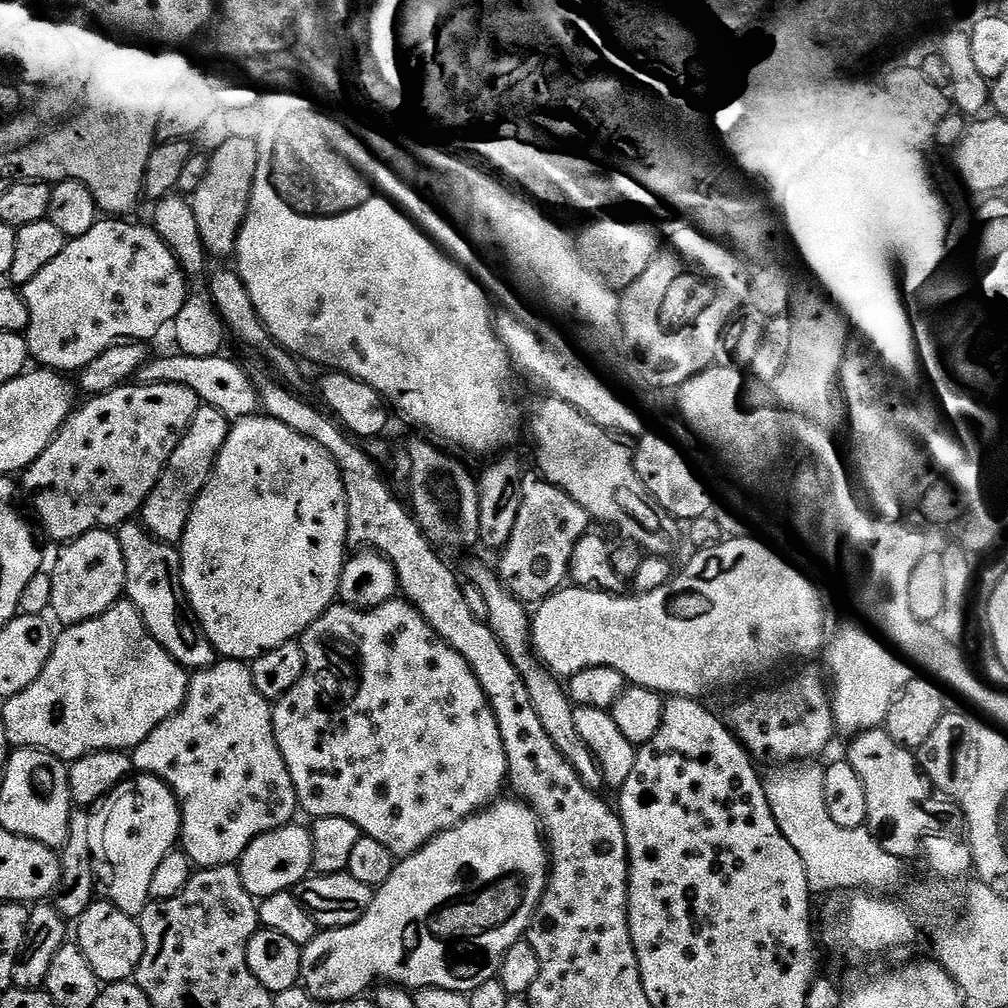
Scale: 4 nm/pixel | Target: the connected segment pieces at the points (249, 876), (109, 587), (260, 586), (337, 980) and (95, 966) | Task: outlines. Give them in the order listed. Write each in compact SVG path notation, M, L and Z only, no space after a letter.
M299 822L279 828L277 832L268 832L264 836L254 838L250 846L240 855L238 861L242 886L254 898L273 896L286 892L309 879L314 868L314 836Z
M108 530L91 532L67 541L61 548L49 575L51 615L56 615L61 625L71 626L98 618L113 608L124 592L124 560L117 537Z
M236 428L229 436L223 437L220 452L216 455L216 463L213 464L208 479L197 491L196 498L189 507L188 521L178 545L178 551L180 551L179 591L182 593L183 599L184 596L188 599L188 608L196 615L197 622L195 621L195 623L198 625L203 639L211 645L212 651L217 657L228 662L251 662L278 646L293 643L319 616L324 615L333 607L332 600L334 604L338 596L338 577L342 567L342 559L340 560L342 524L338 519L336 507L332 505L332 500L328 497L327 487L307 471L293 466L276 449L271 448L253 433L252 436L250 433Z
M501 798L491 808L483 809L475 816L469 816L458 827L436 836L425 848L419 848L414 855L401 859L393 867L388 881L382 887L375 889L366 914L362 914L362 918L358 918L358 922L354 922L354 926L317 931L311 942L303 945L298 956L298 976L302 981L302 987L307 990L313 1000L321 1005L340 1003L343 1005L347 1001L363 997L367 993L364 991L368 987L371 989L377 983L377 981L375 982L376 976L380 982L391 982L404 990L441 988L447 992L470 993L478 986L482 986L482 982L497 979L502 958L515 944L521 943L522 937L528 931L528 924L532 921L533 914L536 913L536 907L540 904L540 895L546 887L547 872L546 844L539 834L533 817L527 812L521 801L515 798Z
M94 902L74 924L74 940L80 945L86 962L105 985L128 982L136 975L136 967L142 958L144 943L142 930L135 919L128 917L109 902Z

